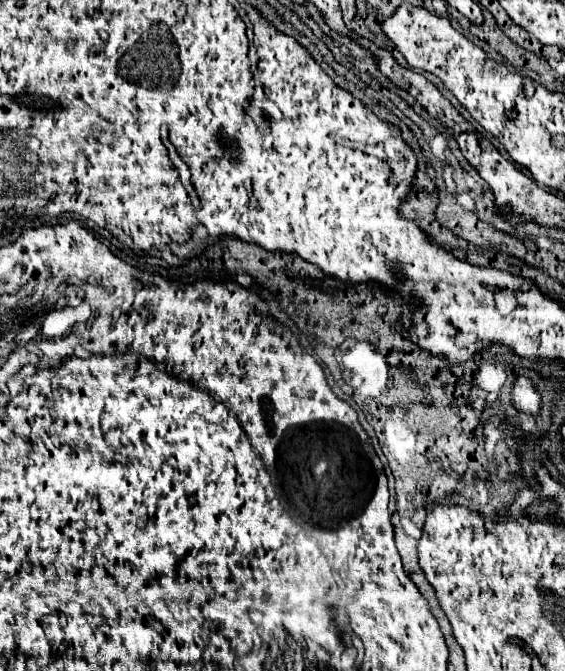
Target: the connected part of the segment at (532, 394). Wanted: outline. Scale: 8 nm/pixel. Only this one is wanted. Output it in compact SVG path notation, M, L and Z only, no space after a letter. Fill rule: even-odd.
M525 376L517 378L517 384L513 388L513 404L527 414L537 414L539 412L539 394L533 390L531 380L527 380Z

